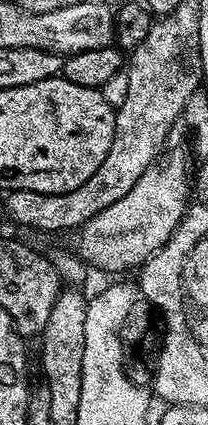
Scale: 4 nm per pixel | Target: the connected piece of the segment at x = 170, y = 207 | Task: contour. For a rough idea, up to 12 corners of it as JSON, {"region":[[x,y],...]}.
{"region":[[183,159],[149,166],[76,231],[94,271],[136,271],[191,205]]}

